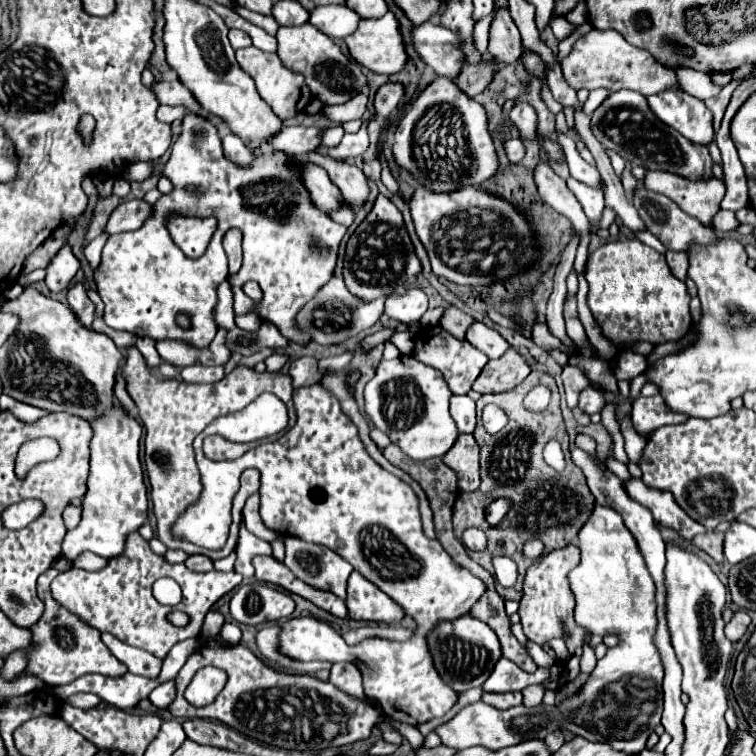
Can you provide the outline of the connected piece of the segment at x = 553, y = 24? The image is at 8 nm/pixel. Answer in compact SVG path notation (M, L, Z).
M556 17L550 19L549 27L552 29L555 37L561 42L563 39L567 39L571 35L571 32L573 33L578 26L569 23L566 17Z

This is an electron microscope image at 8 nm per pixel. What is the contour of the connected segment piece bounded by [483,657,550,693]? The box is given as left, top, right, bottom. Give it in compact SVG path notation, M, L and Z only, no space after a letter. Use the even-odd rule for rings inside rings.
M501 657L489 675L489 679L483 683L485 691L493 693L507 693L507 691L521 691L527 685L533 683L543 683L550 677L550 670L545 667L539 667L533 675L521 671L513 661Z

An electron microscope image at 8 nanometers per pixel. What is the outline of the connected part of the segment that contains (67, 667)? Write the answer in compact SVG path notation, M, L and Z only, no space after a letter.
M49 569L37 581L39 583L39 599L45 603L45 613L31 627L35 651L29 655L27 671L41 677L49 687L71 683L87 673L101 673L101 675L109 675L109 677L125 675L127 667L109 651L109 647L105 647L105 643L101 641L101 633L95 627L85 625L83 621L75 619L73 613L69 613L63 605L59 605L51 597L49 585L59 573L61 571L57 571L57 569Z

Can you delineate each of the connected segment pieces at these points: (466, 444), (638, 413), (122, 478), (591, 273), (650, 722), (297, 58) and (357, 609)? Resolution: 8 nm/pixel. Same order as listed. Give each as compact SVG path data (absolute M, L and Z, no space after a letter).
M461 433L443 461L457 473L461 491L475 491L479 487L479 445L473 435Z
M661 395L640 396L632 404L631 420L633 427L645 435L657 427L683 423L687 419L689 419L689 415L669 411L669 407L665 407L665 401L661 399Z
M119 405L113 407L111 411L105 411L99 419L91 421L91 427L95 435L91 441L91 473L87 481L87 493L83 497L83 517L81 517L81 523L73 531L67 531L63 539L63 555L69 561L73 561L83 551L97 553L105 559L121 555L125 551L127 535L137 531L147 521L147 511L149 511L147 485L145 485L143 467L139 459L139 441L141 441L143 427L131 415L127 415Z
M617 239L617 241L607 241L601 245L597 251L589 255L587 261L587 273L589 281L589 295L587 295L587 305L601 327L601 333L619 349L623 351L625 347L637 343L637 341L649 341L649 343L667 343L667 341L679 341L691 327L691 313L689 313L689 293L685 281L679 281L667 261L665 255L657 253L655 249L643 245L637 239Z
M595 505L593 515L579 531L579 547L581 563L569 573L577 599L575 623L587 629L589 635L615 635L619 637L619 645L607 649L607 655L597 661L577 697L555 707L519 705L499 711L483 701L463 707L451 721L435 729L447 747L467 749L481 745L487 749L503 749L527 739L545 739L555 729L569 729L579 737L609 743L615 751L629 755L639 755L645 749L663 713L663 667L653 643L657 629L655 583L635 537L611 507Z
M305 23L301 27L281 27L277 33L277 41L279 41L277 53L285 63L285 67L301 73L313 97L319 99L321 103L325 105L347 103L357 93L369 91L369 79L359 69L359 65L351 57L347 57L347 53L333 39L329 39L311 23Z
M357 571L351 573L347 585L347 609L349 617L355 621L375 621L375 623L399 623L405 611L379 587L367 581Z

